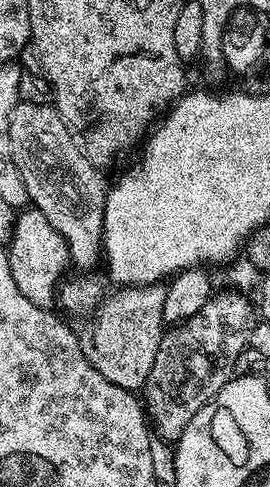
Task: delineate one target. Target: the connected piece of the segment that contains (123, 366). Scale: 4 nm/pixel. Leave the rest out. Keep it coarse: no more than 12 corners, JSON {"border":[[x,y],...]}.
{"border":[[165,284],[121,286],[79,328],[107,382],[136,393],[162,333]]}

